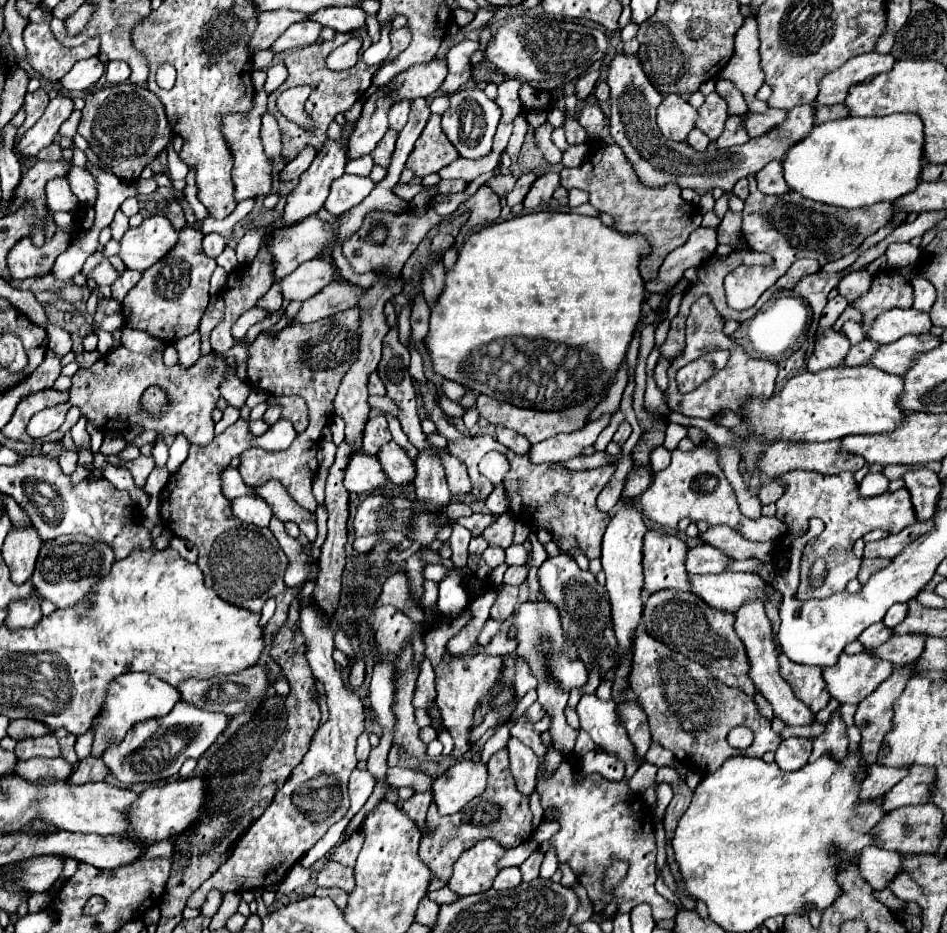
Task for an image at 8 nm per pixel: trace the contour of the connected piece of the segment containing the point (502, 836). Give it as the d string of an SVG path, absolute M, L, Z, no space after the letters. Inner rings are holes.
M500 749L490 757L488 771L490 771L488 789L480 797L476 797L468 805L464 805L464 809L460 809L458 813L440 815L436 809L436 803L432 801L432 805L428 809L428 827L432 827L432 835L422 837L420 851L418 851L420 861L424 861L424 865L432 873L432 877L440 877L440 879L448 881L456 859L466 849L474 847L482 839L492 837L492 839L500 841L504 847L516 847L522 841L532 837L532 811L528 805L528 797L522 795L516 787L516 781L510 773L506 749Z

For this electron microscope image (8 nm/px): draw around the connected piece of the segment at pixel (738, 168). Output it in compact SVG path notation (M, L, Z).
M624 53L616 55L608 67L608 85L610 85L610 135L614 141L622 147L624 155L628 157L630 165L634 167L638 179L642 185L648 187L664 187L668 183L678 185L680 189L726 189L730 191L734 183L750 173L758 173L766 163L772 159L782 159L784 153L802 141L806 133L814 127L814 113L816 113L816 101L808 105L800 105L792 111L788 111L788 119L776 127L774 131L766 133L764 137L750 139L744 145L718 149L712 147L704 153L692 149L688 143L678 143L666 139L658 125L656 125L656 107L662 101L662 95L648 83L648 77L644 77L644 71L640 69L638 57L628 59Z

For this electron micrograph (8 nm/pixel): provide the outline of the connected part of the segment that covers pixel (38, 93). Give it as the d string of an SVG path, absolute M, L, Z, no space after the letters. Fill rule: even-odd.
M36 89L34 93L26 93L26 95L24 95L24 105L22 105L22 109L26 111L26 121L22 123L22 127L18 129L18 133L16 133L16 137L14 137L14 147L18 145L20 137L40 119L40 115L42 115L44 109L48 107L48 103L50 103L50 97L48 97L48 93L46 93L44 89Z

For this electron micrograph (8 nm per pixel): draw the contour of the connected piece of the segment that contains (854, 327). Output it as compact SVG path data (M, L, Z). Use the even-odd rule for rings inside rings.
M844 323L842 331L846 333L846 337L850 339L852 345L858 345L860 341L866 339L866 333L862 331L862 325L860 325L860 323Z

